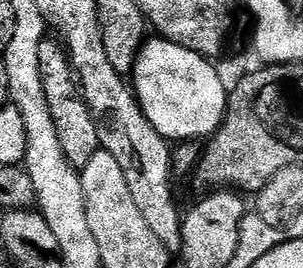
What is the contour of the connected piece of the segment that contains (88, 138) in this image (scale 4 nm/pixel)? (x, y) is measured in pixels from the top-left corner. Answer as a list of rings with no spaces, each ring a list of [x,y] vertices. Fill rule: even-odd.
[[[46,39],[39,43],[39,75],[43,83],[43,95],[47,97],[47,107],[51,107],[51,119],[59,135],[59,147],[63,147],[63,155],[69,160],[70,165],[79,171],[87,167],[87,163],[91,163],[91,155],[98,153],[101,144],[91,111],[81,97],[64,44],[60,40],[53,40]]]

